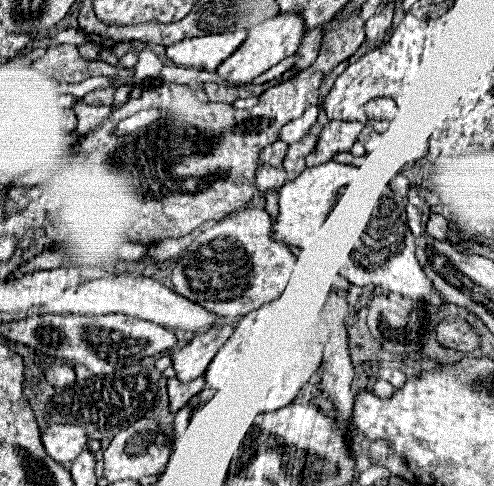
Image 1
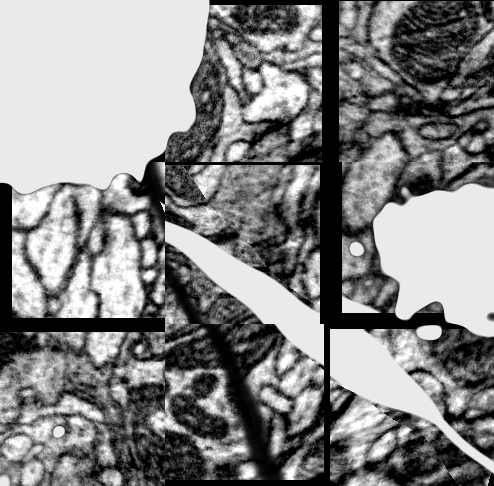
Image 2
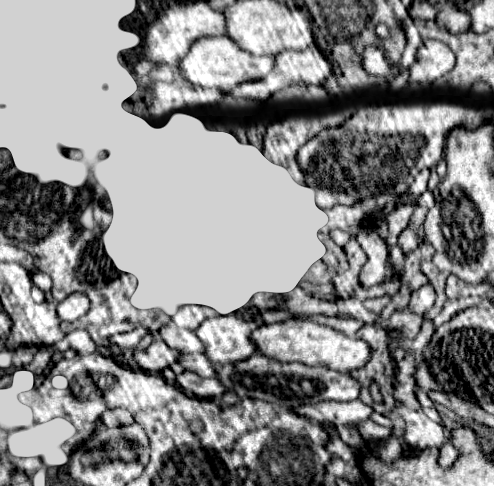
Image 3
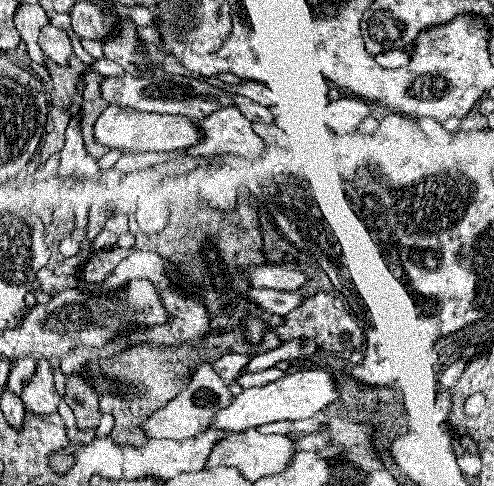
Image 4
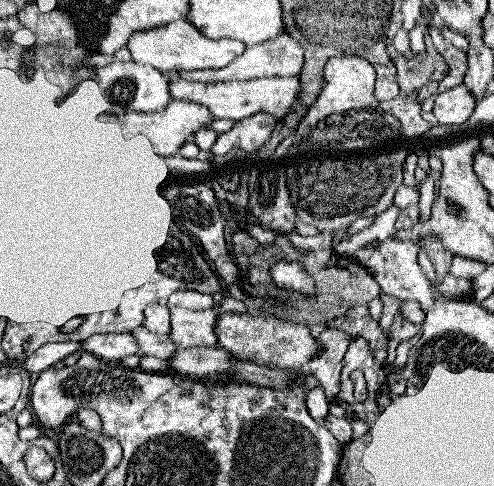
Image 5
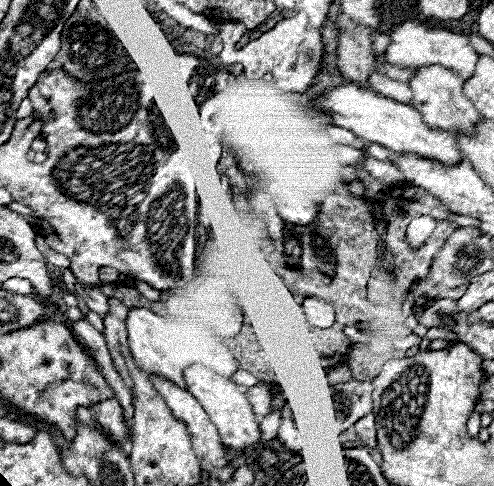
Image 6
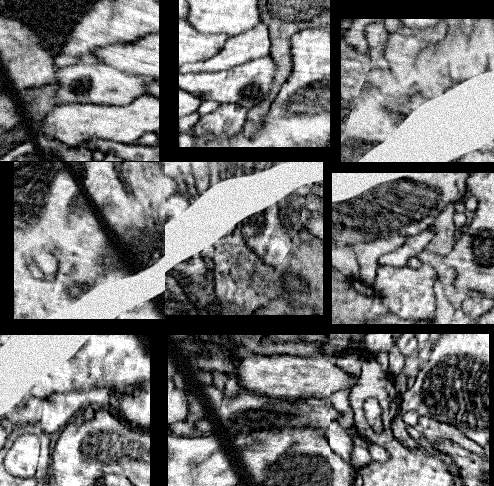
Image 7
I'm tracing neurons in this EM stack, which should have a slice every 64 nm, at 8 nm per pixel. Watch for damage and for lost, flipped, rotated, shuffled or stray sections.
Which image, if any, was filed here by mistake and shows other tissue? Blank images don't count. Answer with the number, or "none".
1

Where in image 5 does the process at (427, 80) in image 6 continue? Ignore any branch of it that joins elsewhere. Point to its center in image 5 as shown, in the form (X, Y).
(181, 46)

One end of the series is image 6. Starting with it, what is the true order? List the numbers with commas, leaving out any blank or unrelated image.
6, 4, 3, 2, 7, 5

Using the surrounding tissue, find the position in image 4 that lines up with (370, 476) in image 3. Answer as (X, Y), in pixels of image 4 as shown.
(106, 3)

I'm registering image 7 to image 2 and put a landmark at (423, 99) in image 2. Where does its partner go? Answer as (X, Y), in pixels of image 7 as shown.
(406, 397)

